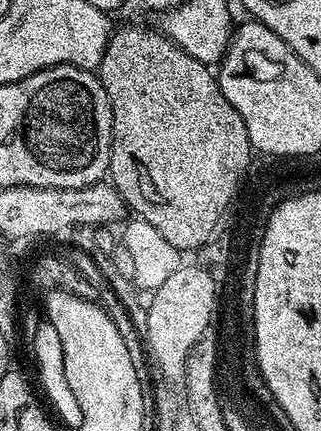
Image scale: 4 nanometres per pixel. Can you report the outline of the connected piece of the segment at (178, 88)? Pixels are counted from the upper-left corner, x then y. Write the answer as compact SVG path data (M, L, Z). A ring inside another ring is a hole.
M123 27L120 31L118 28L107 42L97 68L111 106L109 179L138 218L153 225L180 253L191 253L210 242L210 234L218 226L216 219L225 213L225 205L236 202L235 194L251 163L253 148L241 113L221 93L216 72L151 27Z

